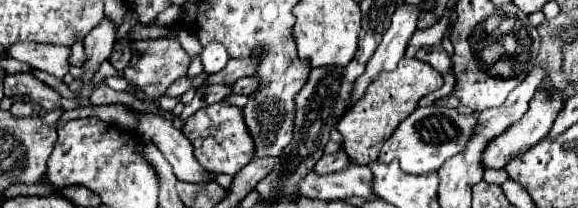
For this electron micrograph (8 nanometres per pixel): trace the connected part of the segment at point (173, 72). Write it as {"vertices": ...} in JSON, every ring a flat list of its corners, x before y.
{"vertices":[[165,36,157,40,141,40,131,44,131,60,125,68,125,80,131,86,139,86,149,100,157,100,165,94,165,90,181,76,185,76,185,68,189,66,189,58,179,44,177,36]]}

